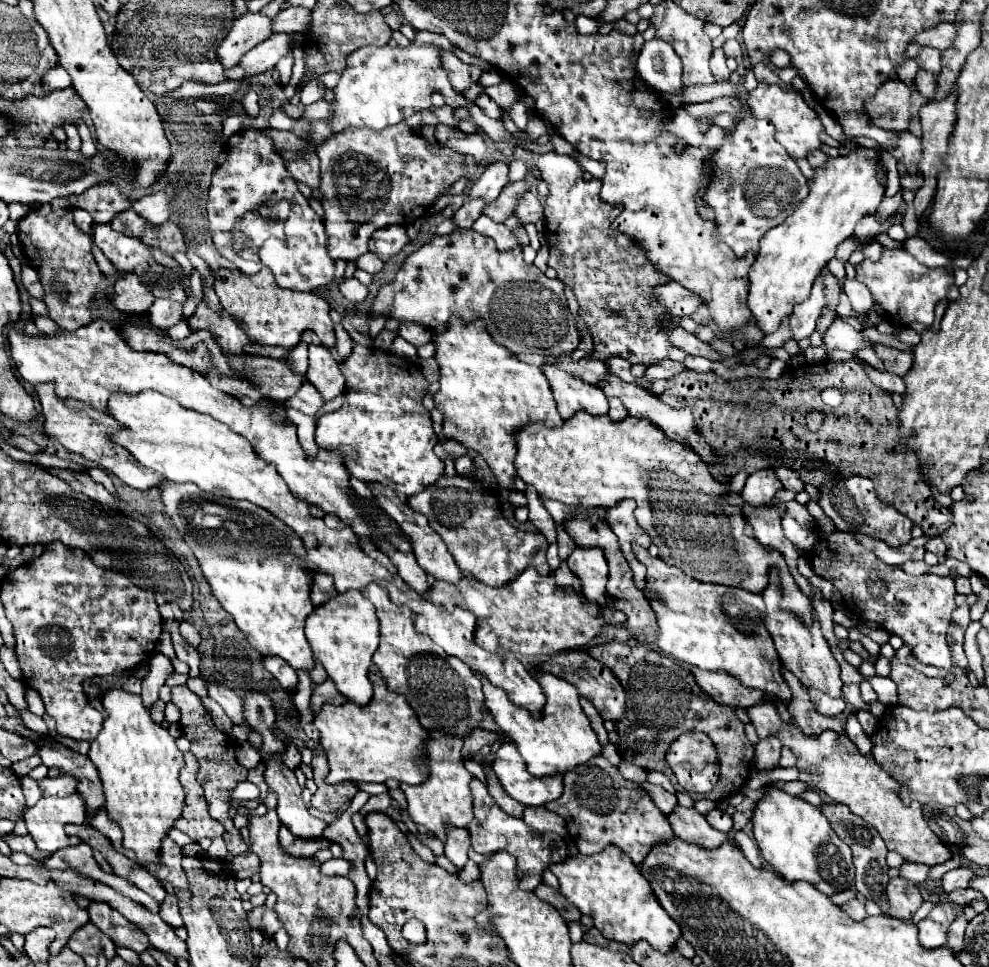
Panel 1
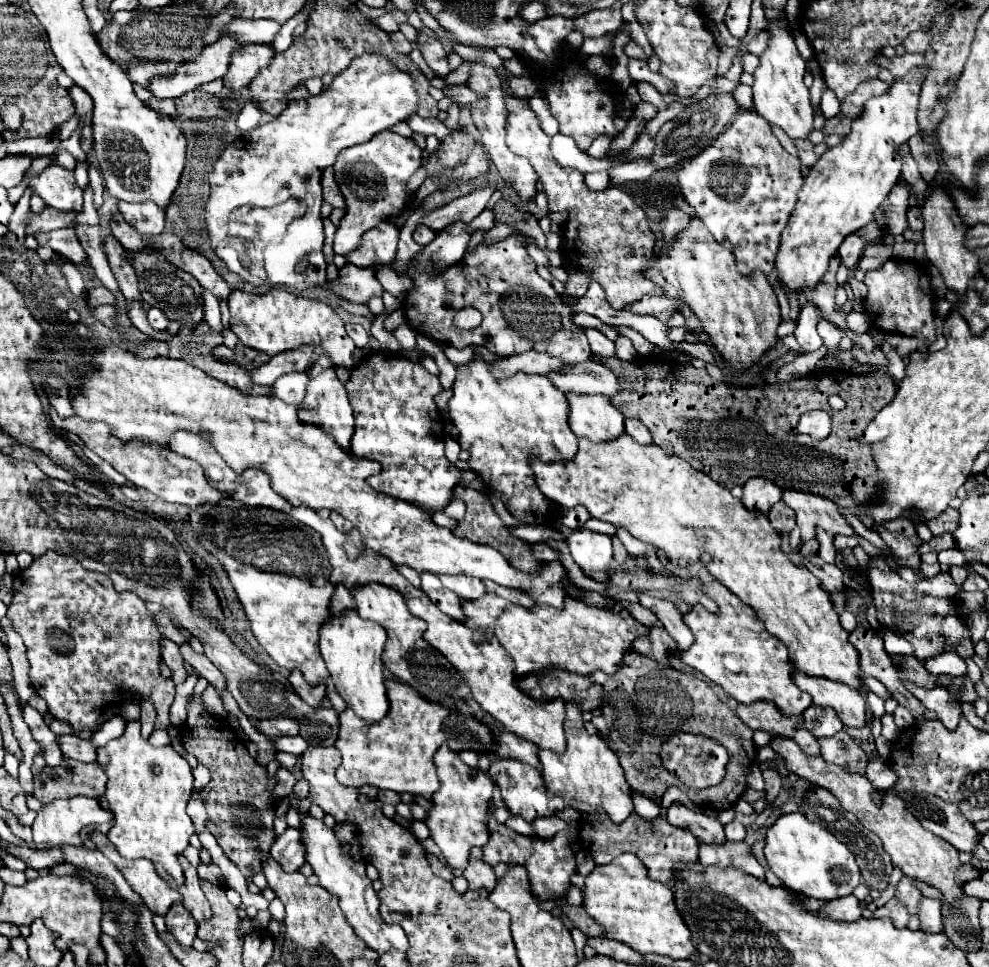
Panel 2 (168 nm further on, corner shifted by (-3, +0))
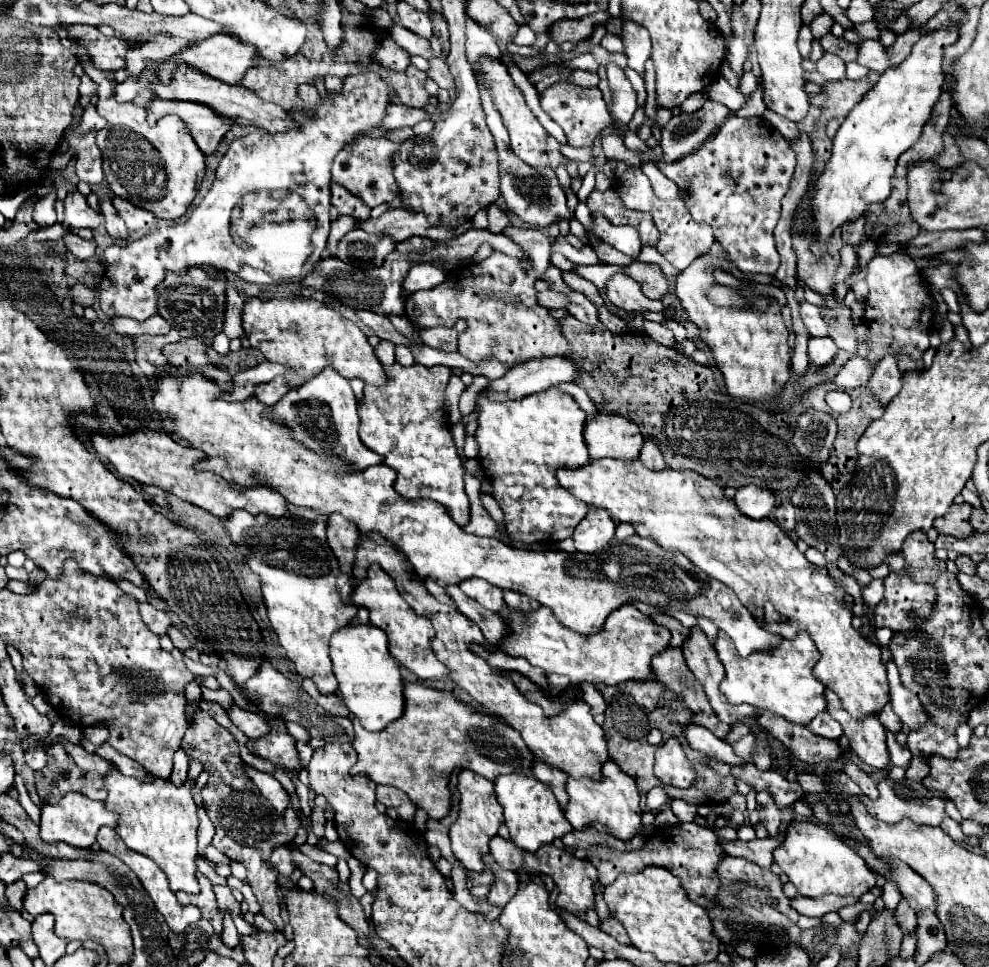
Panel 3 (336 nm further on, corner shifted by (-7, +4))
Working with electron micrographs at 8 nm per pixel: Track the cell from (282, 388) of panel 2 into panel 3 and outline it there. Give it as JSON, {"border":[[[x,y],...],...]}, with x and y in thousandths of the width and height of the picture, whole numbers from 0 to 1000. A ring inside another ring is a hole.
{"border":[[[280,390],[280,392],[264,398],[264,400],[258,404],[258,411],[260,411],[264,417],[268,417],[268,419],[274,421],[274,419],[282,417],[282,413],[284,413],[290,404],[292,404],[292,398],[290,398],[284,390]]]}

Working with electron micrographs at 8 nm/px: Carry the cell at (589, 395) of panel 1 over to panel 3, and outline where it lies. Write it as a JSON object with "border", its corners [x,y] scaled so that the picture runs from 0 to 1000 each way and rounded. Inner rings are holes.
{"border":[[[608,425],[594,429],[589,450],[600,475],[624,473],[638,477],[646,473],[646,464],[650,460],[648,446],[642,437],[630,433],[628,429],[614,429]]]}

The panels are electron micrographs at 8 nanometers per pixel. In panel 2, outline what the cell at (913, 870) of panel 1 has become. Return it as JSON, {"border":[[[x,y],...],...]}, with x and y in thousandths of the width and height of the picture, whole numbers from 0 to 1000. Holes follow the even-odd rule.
{"border":[[[913,907],[911,913],[907,915],[907,921],[905,921],[905,928],[917,938],[917,942],[921,946],[927,944],[927,936],[929,936],[929,930],[933,928],[931,921],[927,919],[927,911],[925,909],[919,909],[919,907]]]}

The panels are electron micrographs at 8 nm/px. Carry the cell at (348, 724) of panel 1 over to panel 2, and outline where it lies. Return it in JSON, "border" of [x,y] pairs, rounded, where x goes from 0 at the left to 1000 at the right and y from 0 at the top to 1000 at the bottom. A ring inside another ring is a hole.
{"border":[[[393,702],[389,708],[395,733],[385,748],[369,756],[369,748],[353,731],[343,739],[345,754],[339,772],[347,781],[347,787],[341,795],[341,808],[345,812],[377,812],[381,816],[416,820],[428,826],[436,826],[444,816],[438,781],[448,768],[452,768],[458,777],[478,777],[482,781],[492,779],[494,783],[501,783],[501,760],[496,760],[498,756],[484,744],[468,741],[464,735],[456,735],[446,727],[436,727],[401,702]]]}

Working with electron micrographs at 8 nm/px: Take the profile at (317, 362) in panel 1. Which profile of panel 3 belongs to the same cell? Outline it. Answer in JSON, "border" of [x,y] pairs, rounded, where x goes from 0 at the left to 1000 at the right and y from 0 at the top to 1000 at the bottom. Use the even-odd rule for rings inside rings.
{"border":[[[329,380],[323,388],[310,394],[304,400],[294,402],[278,421],[268,425],[270,431],[282,433],[290,442],[298,446],[298,454],[306,460],[319,464],[325,471],[345,471],[359,485],[375,483],[387,479],[387,473],[379,466],[373,466],[363,454],[363,429],[361,429],[361,413],[351,392],[347,392],[337,380]]]}

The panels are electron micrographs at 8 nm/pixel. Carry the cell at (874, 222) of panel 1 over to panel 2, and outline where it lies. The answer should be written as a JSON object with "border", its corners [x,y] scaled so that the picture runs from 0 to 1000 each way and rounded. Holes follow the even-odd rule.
{"border":[[[865,241],[858,243],[858,245],[850,251],[850,255],[848,255],[850,274],[854,274],[856,278],[862,278],[862,276],[869,272],[869,266],[871,266],[875,253],[877,253],[877,249],[873,249],[871,245],[867,245]]]}

